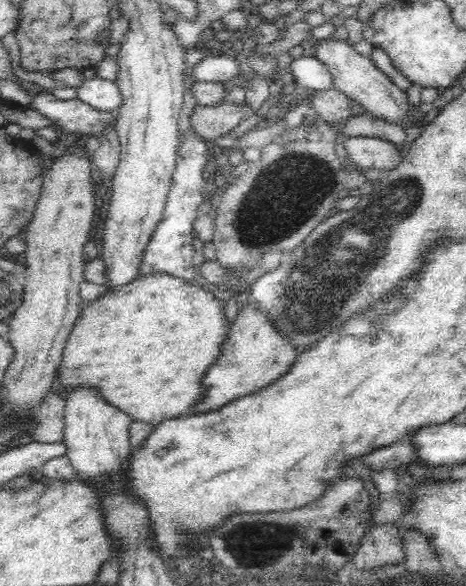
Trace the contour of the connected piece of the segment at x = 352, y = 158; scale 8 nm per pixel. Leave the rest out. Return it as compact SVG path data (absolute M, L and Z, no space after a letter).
M350 135L344 143L344 148L346 148L346 152L348 152L349 165L356 166L360 171L378 168L378 170L384 174L396 168L404 158L404 155L402 155L403 148L378 137L354 137Z

